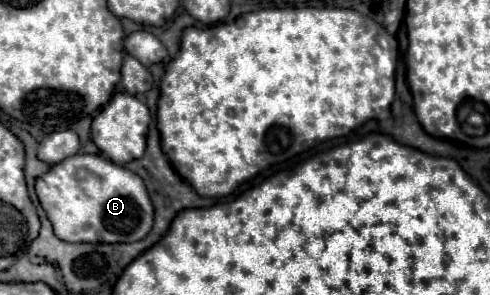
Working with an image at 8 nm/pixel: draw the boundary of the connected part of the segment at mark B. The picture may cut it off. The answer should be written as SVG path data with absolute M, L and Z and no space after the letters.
M78 153L36 179L36 195L58 239L68 243L132 243L152 229L152 201L144 181L100 155Z

